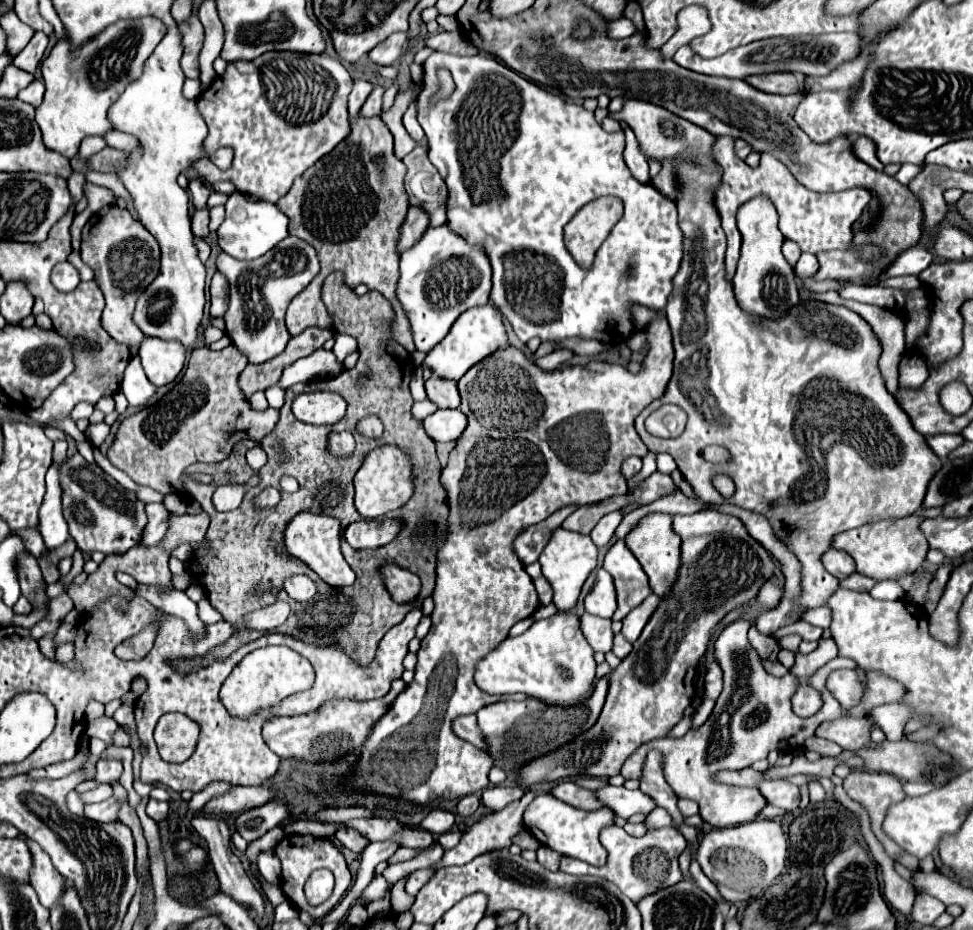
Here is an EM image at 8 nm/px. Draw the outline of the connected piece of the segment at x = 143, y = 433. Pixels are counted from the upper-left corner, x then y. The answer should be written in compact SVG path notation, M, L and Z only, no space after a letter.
M233 344L219 352L207 346L193 348L187 370L177 384L157 404L121 420L115 440L107 450L109 462L123 470L135 484L149 486L165 496L181 494L181 474L187 466L195 462L221 462L239 440L249 438L256 445L248 451L248 464L255 472L259 471L267 462L260 441L275 428L277 410L251 410L237 386L237 376L245 366L243 354Z

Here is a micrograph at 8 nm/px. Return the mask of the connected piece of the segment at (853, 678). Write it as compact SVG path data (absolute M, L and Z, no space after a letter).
M833 672L827 678L827 690L845 710L853 708L861 700L861 682L855 672Z

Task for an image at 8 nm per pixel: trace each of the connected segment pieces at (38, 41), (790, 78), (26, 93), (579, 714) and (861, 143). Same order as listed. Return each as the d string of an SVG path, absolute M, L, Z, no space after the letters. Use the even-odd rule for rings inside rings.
M35 32L35 36L31 38L31 42L15 56L13 64L21 70L27 70L27 72L35 72L37 70L37 64L41 62L43 54L45 54L45 48L47 48L47 42L49 42L49 36L45 32Z
M773 72L747 78L753 88L769 94L795 94L805 90L805 76L799 72Z
M33 80L27 88L23 88L21 92L19 92L19 100L23 100L23 102L29 102L29 104L33 104L35 108L43 102L43 92L45 92L45 86L43 86L43 82L41 80Z
M609 676L599 678L593 694L587 700L583 700L581 708L551 706L537 698L527 698L523 702L495 702L481 708L477 712L477 720L479 720L479 728L483 730L489 742L489 754L495 766L499 766L509 778L515 778L515 768L519 768L525 760L533 760L541 754L547 754L563 746L565 742L573 740L575 736L583 734L585 730L589 730L599 718L599 712L605 704L607 688L609 688ZM521 752L525 752L527 756L521 756Z
M859 136L855 142L853 142L853 150L855 150L855 154L865 162L865 164L869 164L871 168L875 168L875 170L883 171L884 165L879 162L879 158L875 156L875 143L865 137Z

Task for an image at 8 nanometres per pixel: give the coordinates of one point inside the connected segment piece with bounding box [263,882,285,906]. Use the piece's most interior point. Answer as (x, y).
(275, 897)

